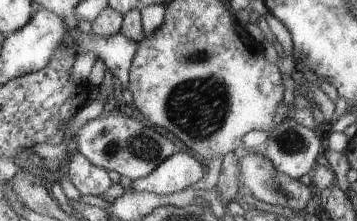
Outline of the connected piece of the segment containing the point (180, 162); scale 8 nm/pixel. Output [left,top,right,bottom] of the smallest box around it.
[132,151,204,196]

